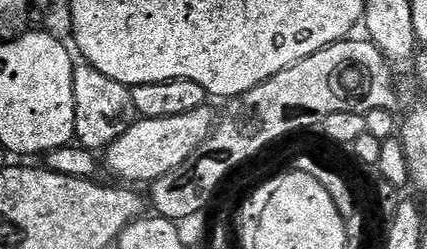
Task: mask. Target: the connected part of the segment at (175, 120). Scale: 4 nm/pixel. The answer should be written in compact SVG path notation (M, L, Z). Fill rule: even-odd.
M205 107L186 111L186 115L170 115L170 119L133 121L131 127L106 150L106 157L108 157L106 169L117 173L121 177L119 180L124 183L157 181L162 175L174 171L174 167L186 163L186 159L190 159L190 155L194 155L196 148L212 134L214 113L212 117L210 109Z

